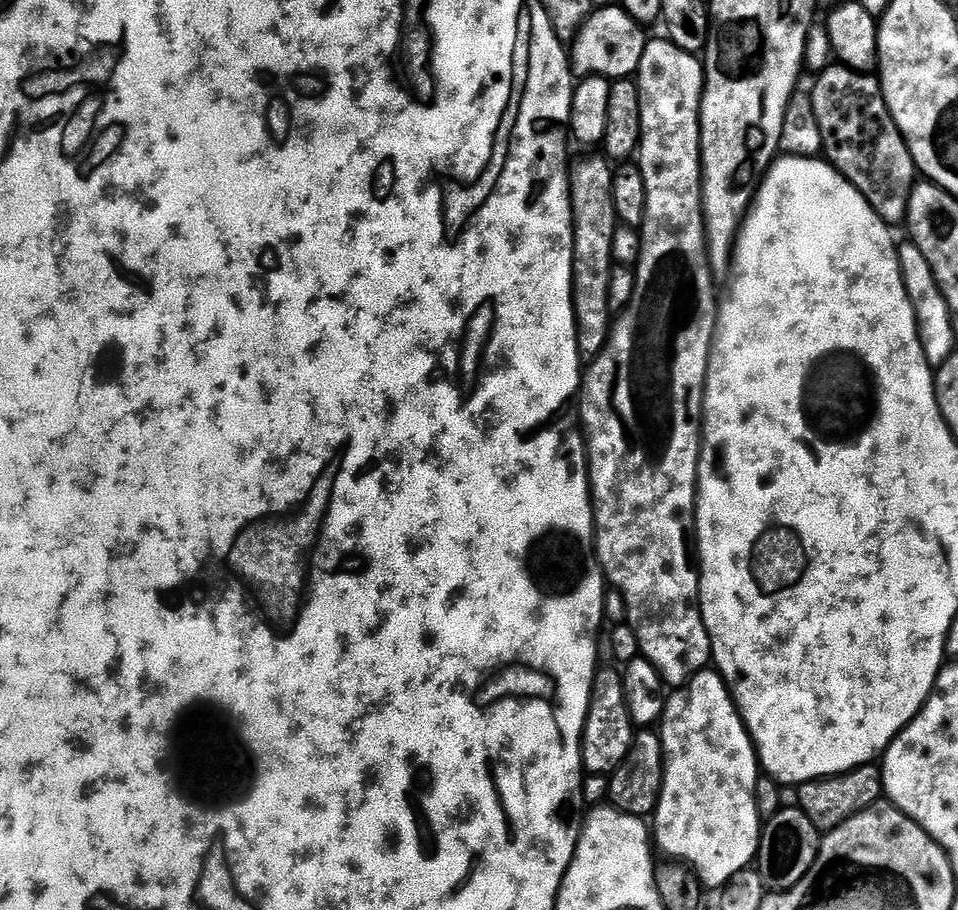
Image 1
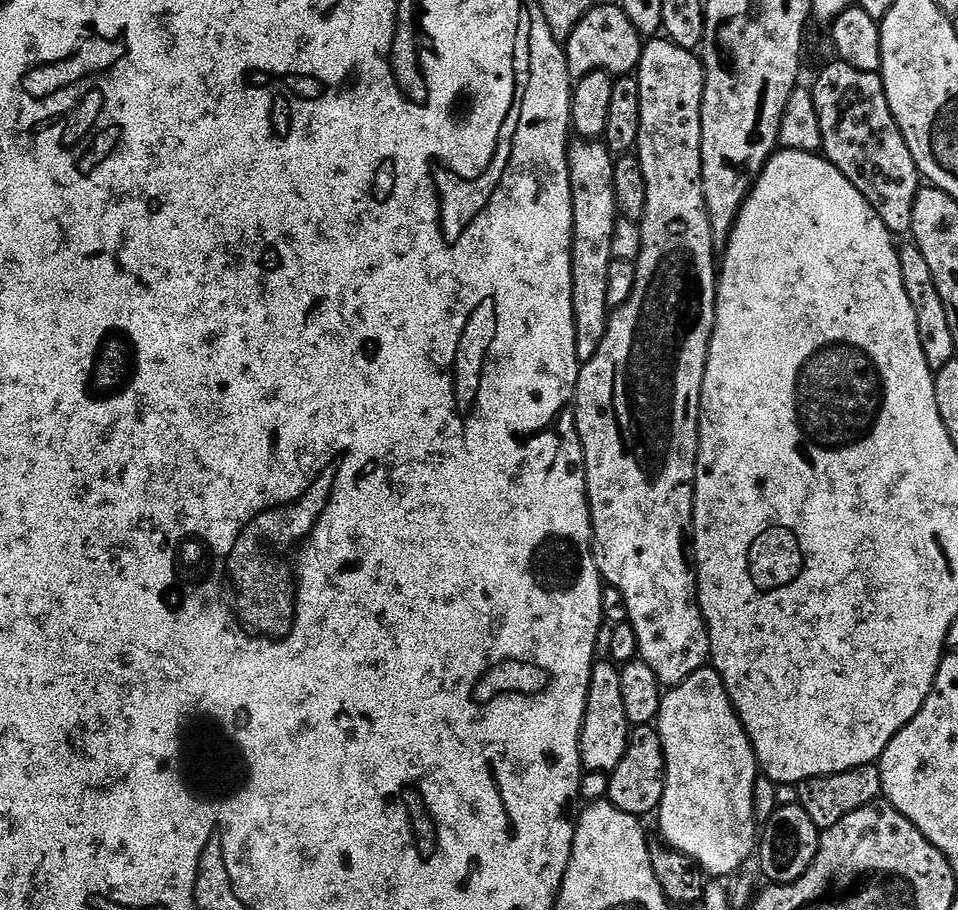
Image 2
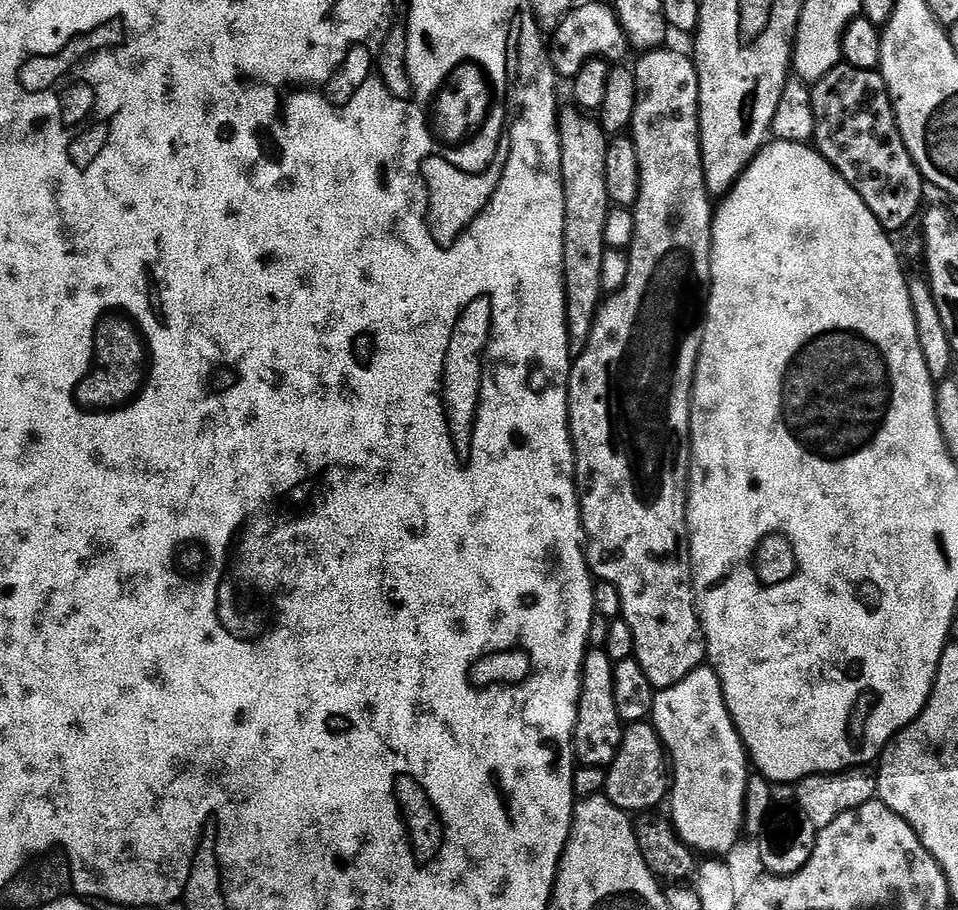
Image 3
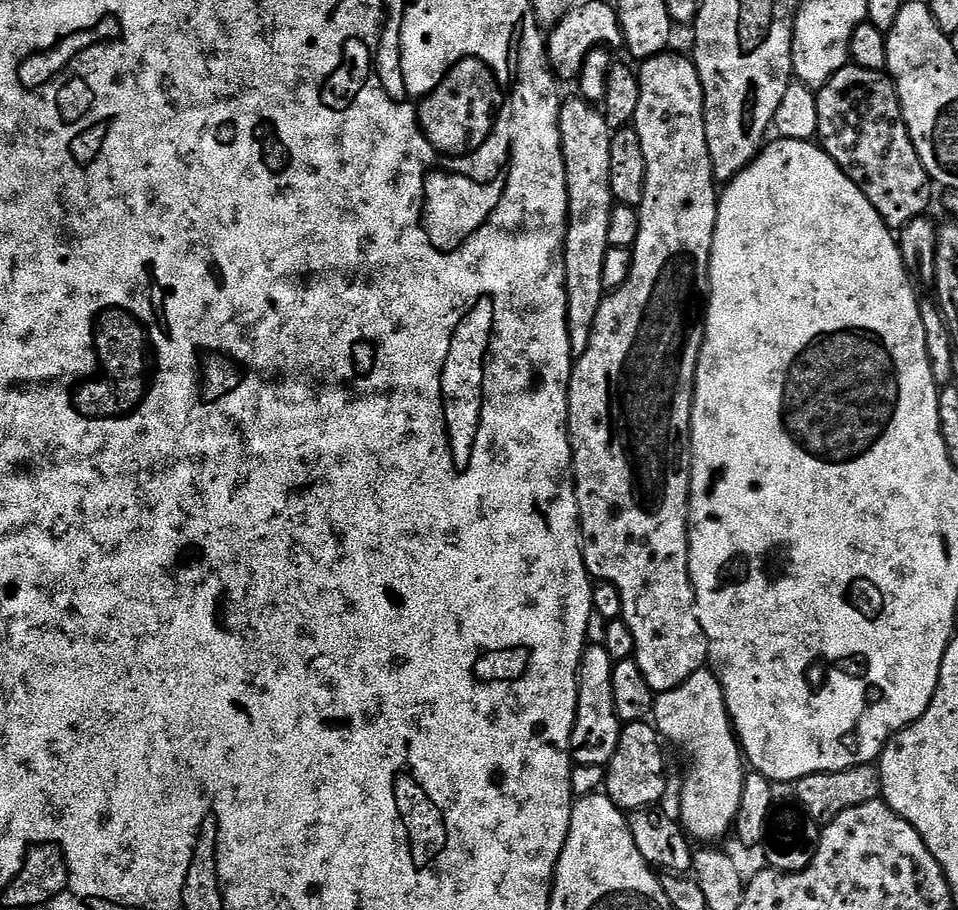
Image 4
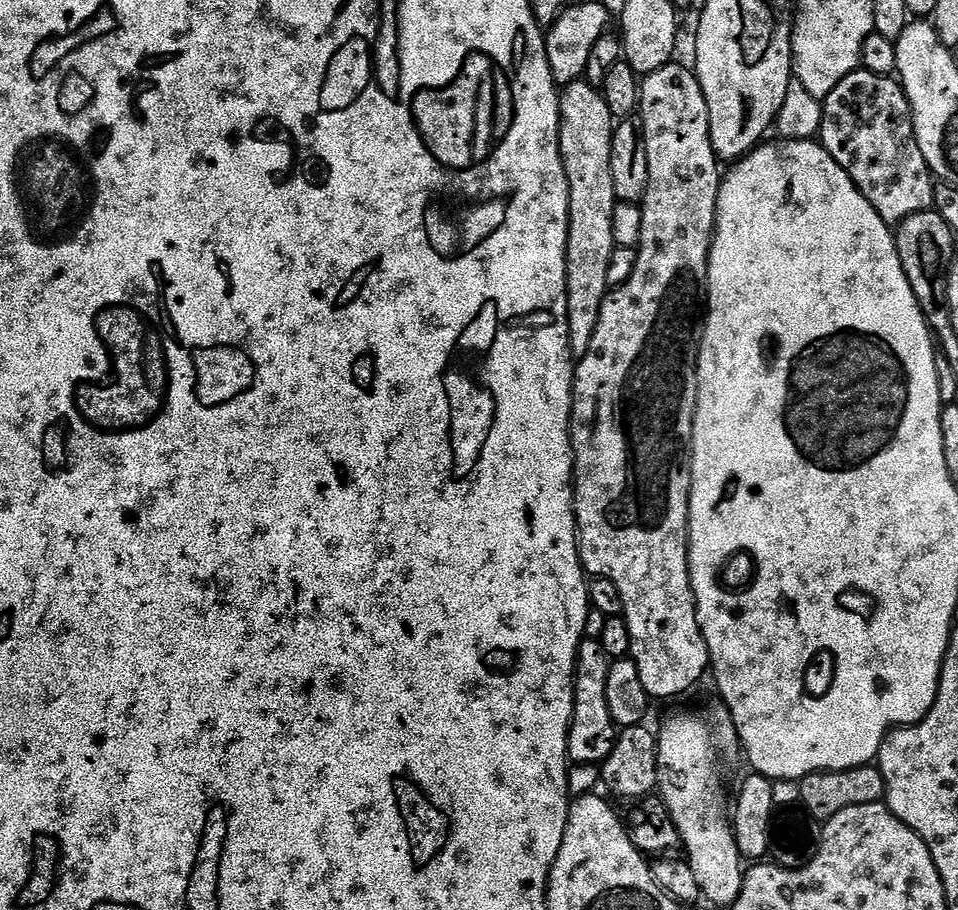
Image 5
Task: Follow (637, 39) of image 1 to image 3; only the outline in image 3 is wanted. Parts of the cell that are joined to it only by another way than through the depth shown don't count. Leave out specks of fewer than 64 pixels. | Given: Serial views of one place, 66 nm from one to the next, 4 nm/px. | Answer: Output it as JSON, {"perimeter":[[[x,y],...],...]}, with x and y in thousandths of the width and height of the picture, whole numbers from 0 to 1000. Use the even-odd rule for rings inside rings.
{"perimeter":[[[606,2],[604,7],[591,14],[585,22],[582,33],[574,40],[574,60],[576,75],[581,85],[600,86],[604,84],[611,70],[616,66],[647,68],[658,57],[656,38],[643,19],[642,8],[630,4],[614,4]]]}

